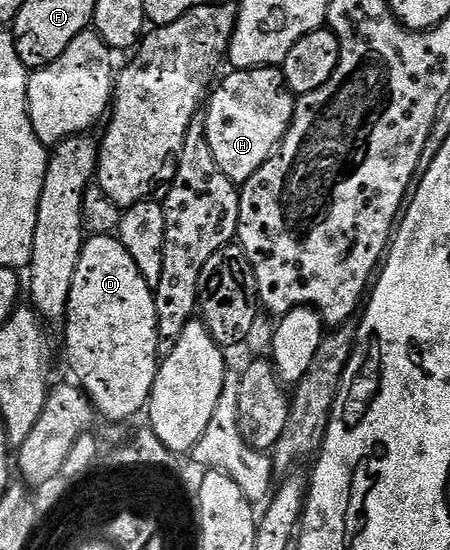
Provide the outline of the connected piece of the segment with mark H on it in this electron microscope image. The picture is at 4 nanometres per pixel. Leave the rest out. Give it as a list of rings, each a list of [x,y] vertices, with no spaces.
[[[248,94],[248,98],[236,98],[224,114],[224,126],[220,126],[220,106],[206,110],[207,136],[213,159],[221,173],[235,184],[243,184],[265,161],[281,147],[292,122],[294,98],[280,98],[280,94]]]

